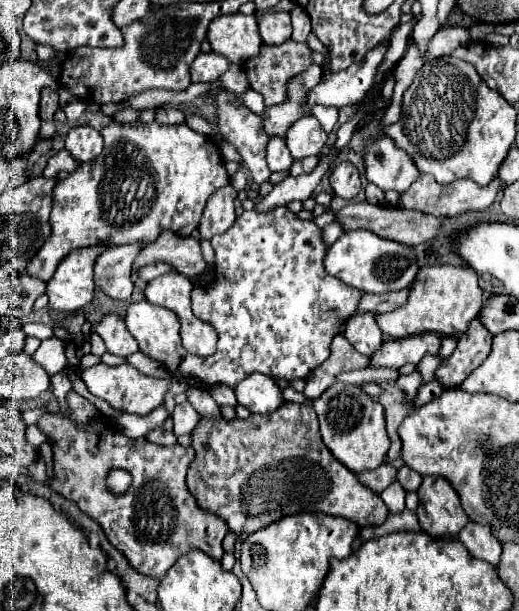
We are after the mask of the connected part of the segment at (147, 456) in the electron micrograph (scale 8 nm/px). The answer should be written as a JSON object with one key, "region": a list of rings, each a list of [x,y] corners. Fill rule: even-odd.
{"region":[[[75,391],[67,393],[67,409],[69,413],[59,411],[53,415],[41,415],[37,421],[39,429],[43,431],[53,449],[53,477],[49,479],[49,487],[59,495],[75,501],[83,513],[95,519],[103,527],[109,543],[129,559],[135,571],[149,577],[163,577],[173,567],[173,563],[189,549],[201,549],[217,561],[223,557],[221,541],[229,531],[227,523],[221,517],[203,511],[185,485],[187,469],[195,457],[191,447],[189,449],[181,445],[161,447],[157,443],[147,441],[145,437],[129,439],[117,429],[117,425],[107,421],[93,403],[89,403]],[[117,465],[123,465],[119,469],[127,469],[133,475],[133,485],[123,497],[113,497],[105,489],[105,475],[109,469]]]}

